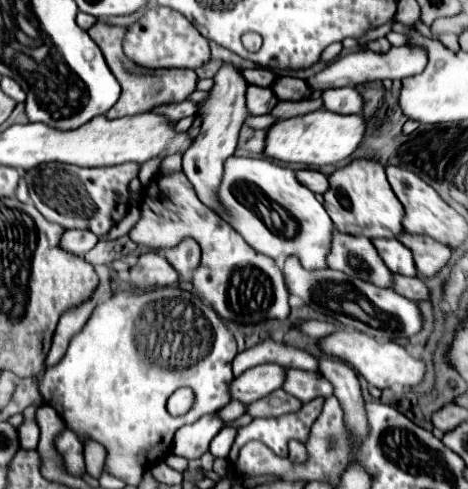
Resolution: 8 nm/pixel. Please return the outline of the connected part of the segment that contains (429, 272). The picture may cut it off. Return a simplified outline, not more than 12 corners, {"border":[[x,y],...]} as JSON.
{"border":[[431,237],[397,241],[411,249],[417,271],[433,277],[447,265],[451,249]]}

